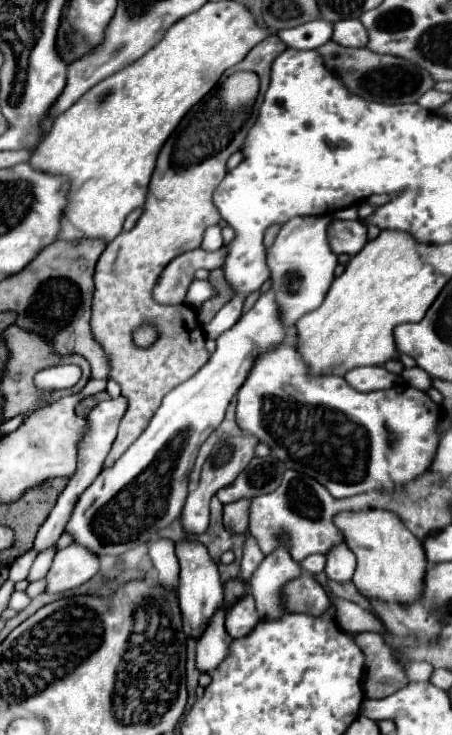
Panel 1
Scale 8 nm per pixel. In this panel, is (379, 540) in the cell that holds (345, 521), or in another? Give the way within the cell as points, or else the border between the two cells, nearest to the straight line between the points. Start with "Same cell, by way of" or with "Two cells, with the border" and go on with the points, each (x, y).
Same cell, by way of (362, 534)

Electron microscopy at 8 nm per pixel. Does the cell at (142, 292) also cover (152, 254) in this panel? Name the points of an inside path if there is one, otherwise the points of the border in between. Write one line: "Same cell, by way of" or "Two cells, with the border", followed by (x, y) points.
Same cell, by way of (132, 267)

